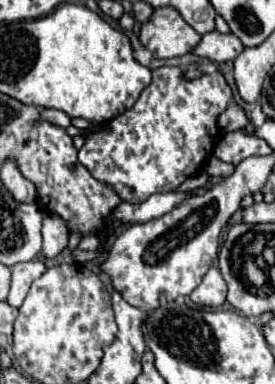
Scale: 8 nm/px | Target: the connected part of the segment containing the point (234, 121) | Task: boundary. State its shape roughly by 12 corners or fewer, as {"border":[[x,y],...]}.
{"border":[[238,104],[222,112],[218,124],[224,132],[246,128],[246,112]]}

